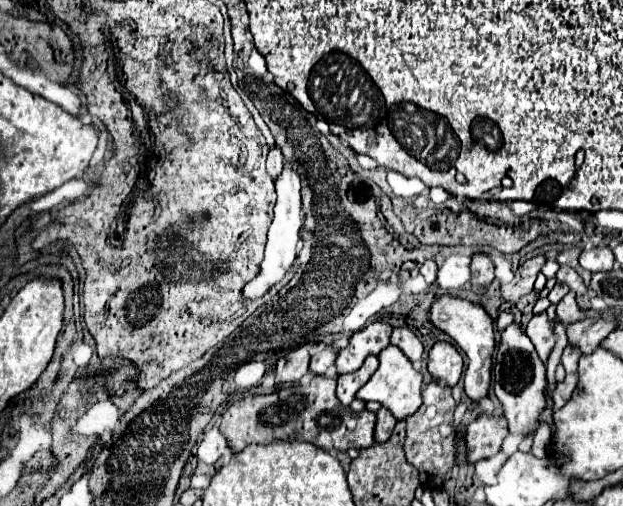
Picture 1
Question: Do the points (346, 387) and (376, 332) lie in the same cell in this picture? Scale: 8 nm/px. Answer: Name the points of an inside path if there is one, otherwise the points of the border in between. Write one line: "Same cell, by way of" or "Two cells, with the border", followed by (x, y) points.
Two cells, with the border (338, 374), (357, 371), (369, 355), (377, 356)

